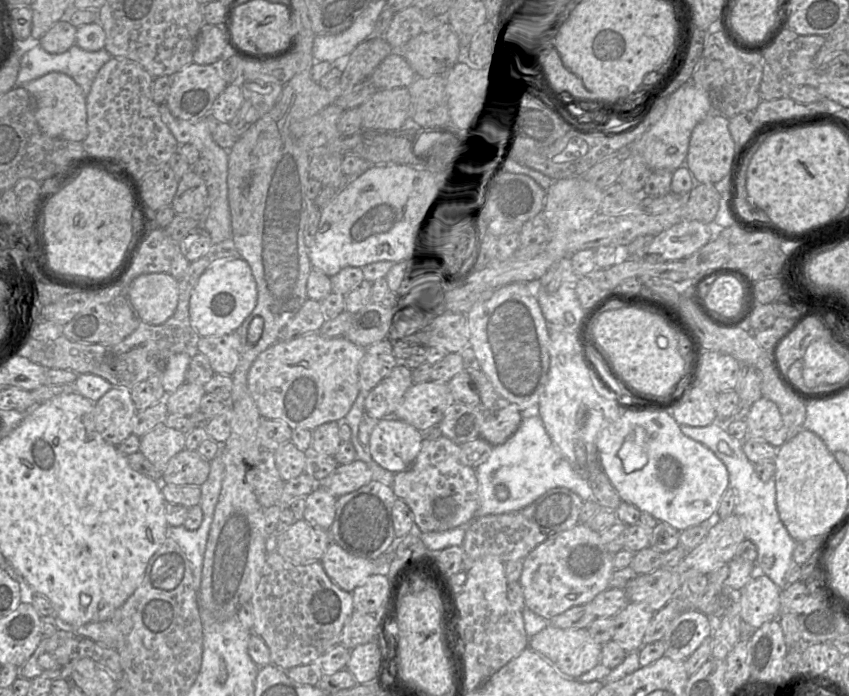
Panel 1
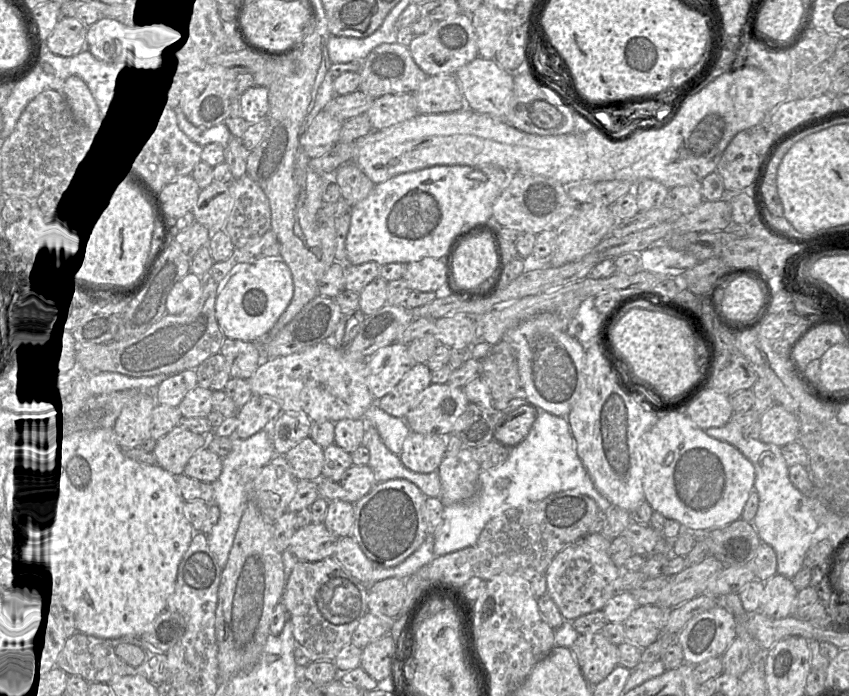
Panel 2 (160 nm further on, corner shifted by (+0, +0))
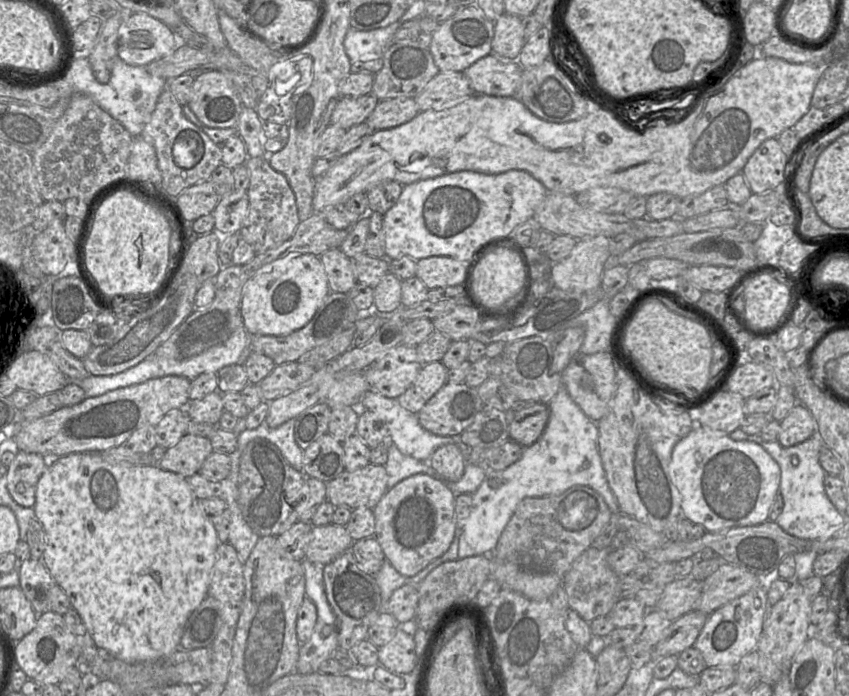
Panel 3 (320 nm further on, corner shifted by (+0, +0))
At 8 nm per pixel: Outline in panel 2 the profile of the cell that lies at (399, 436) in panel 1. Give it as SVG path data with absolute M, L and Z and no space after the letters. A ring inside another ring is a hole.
M411 432L398 455L403 465L416 473L438 470L447 452L447 436Z

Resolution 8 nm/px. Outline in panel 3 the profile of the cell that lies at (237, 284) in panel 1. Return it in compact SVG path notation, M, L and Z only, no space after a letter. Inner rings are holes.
M292 253L263 266L245 283L240 305L244 326L251 335L286 336L303 328L330 292L320 257Z

